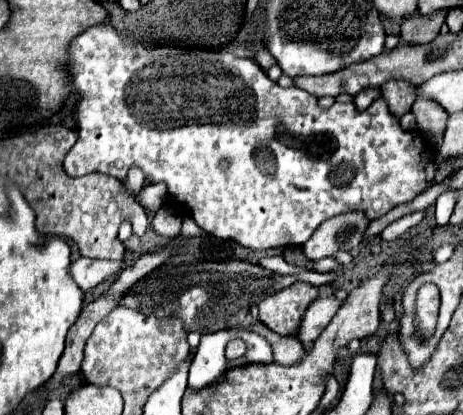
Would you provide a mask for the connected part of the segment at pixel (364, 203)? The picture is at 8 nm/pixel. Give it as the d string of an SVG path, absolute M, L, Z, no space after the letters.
M109 22L101 26L91 26L83 34L79 34L69 44L69 58L67 58L67 72L71 80L71 94L79 94L81 98L73 106L73 120L77 124L77 142L67 152L63 160L63 170L67 176L85 176L91 172L101 172L107 176L115 176L117 180L125 180L129 168L139 168L145 174L147 184L163 182L167 186L169 198L173 204L181 206L189 216L197 222L199 228L205 232L221 238L221 240L235 240L245 248L251 250L269 250L281 246L303 246L307 238L319 228L321 222L327 218L363 210L369 220L375 220L387 214L391 208L411 202L417 194L425 190L427 176L423 172L427 160L435 156L433 146L423 138L419 132L403 132L399 122L389 114L385 100L375 100L367 110L359 112L353 104L335 102L331 108L321 108L317 98L307 94L305 90L291 86L281 88L279 84L271 82L267 74L249 58L239 58L231 52L219 50L199 50L199 48L181 48L181 46L155 46L143 42L143 38L135 34L121 34Z

